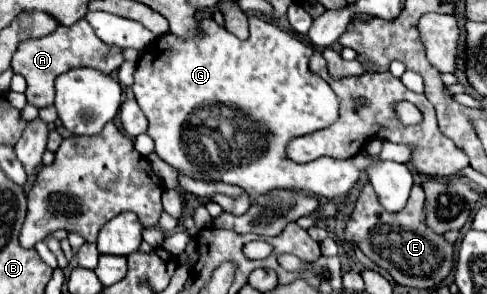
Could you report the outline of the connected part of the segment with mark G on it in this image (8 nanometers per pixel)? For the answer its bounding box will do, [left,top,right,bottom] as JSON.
[133,16,373,198]

